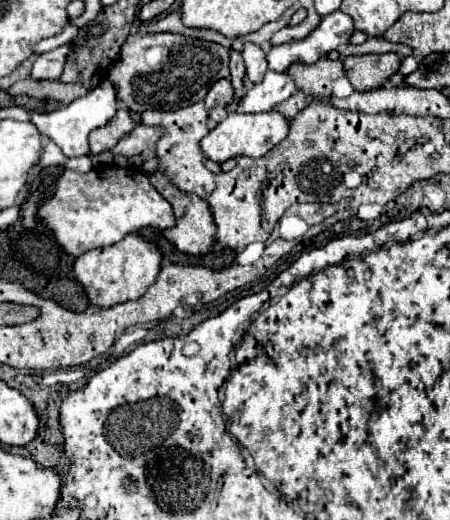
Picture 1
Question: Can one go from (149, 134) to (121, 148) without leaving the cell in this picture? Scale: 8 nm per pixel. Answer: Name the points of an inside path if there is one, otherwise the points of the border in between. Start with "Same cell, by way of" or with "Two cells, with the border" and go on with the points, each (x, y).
Same cell, by way of (135, 141)

